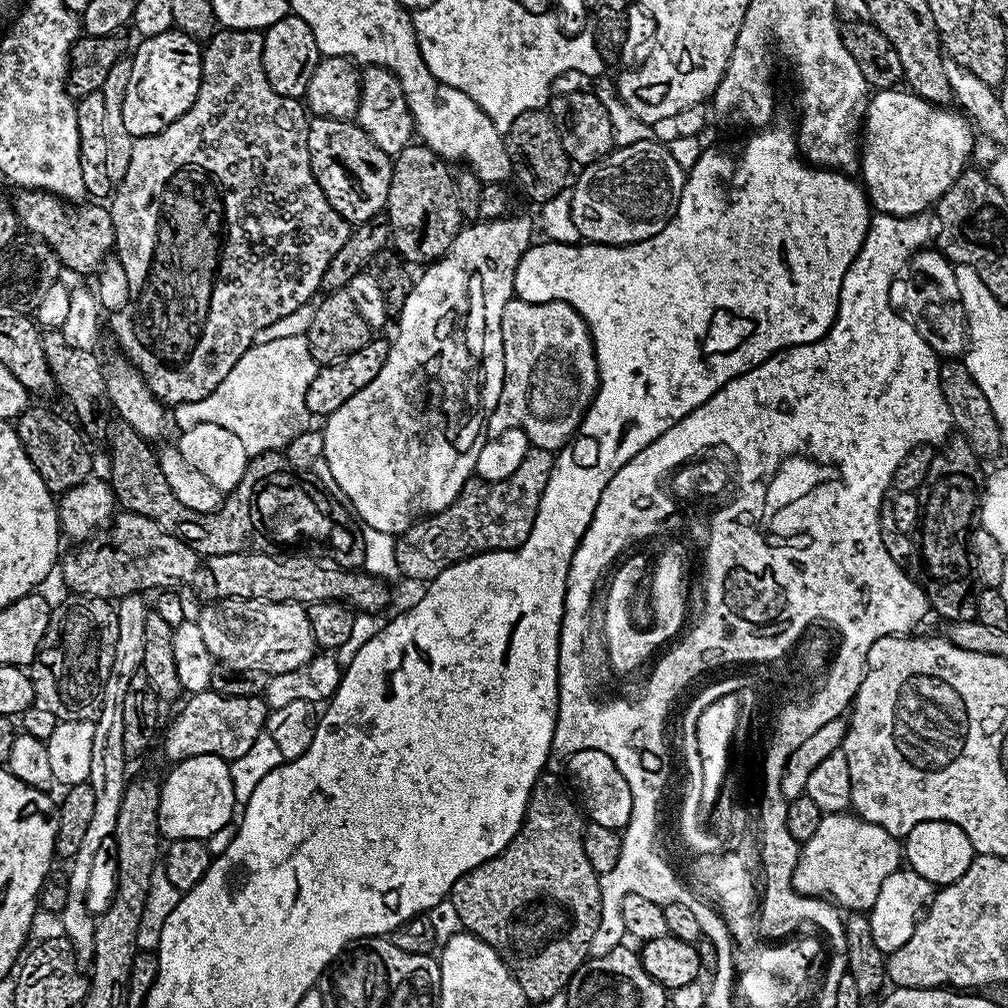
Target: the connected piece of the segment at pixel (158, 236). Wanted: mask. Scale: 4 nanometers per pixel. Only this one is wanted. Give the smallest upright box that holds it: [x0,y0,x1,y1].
[110,27,350,406]

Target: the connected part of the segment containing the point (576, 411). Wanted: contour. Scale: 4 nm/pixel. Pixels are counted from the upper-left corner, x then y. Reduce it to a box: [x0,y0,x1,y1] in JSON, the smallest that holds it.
[487,298,600,452]

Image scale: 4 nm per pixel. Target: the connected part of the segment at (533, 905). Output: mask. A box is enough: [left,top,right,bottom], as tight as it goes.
[450,774,600,1006]

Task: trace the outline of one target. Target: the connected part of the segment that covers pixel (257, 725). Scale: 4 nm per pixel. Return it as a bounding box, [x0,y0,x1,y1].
[160,688,270,764]

